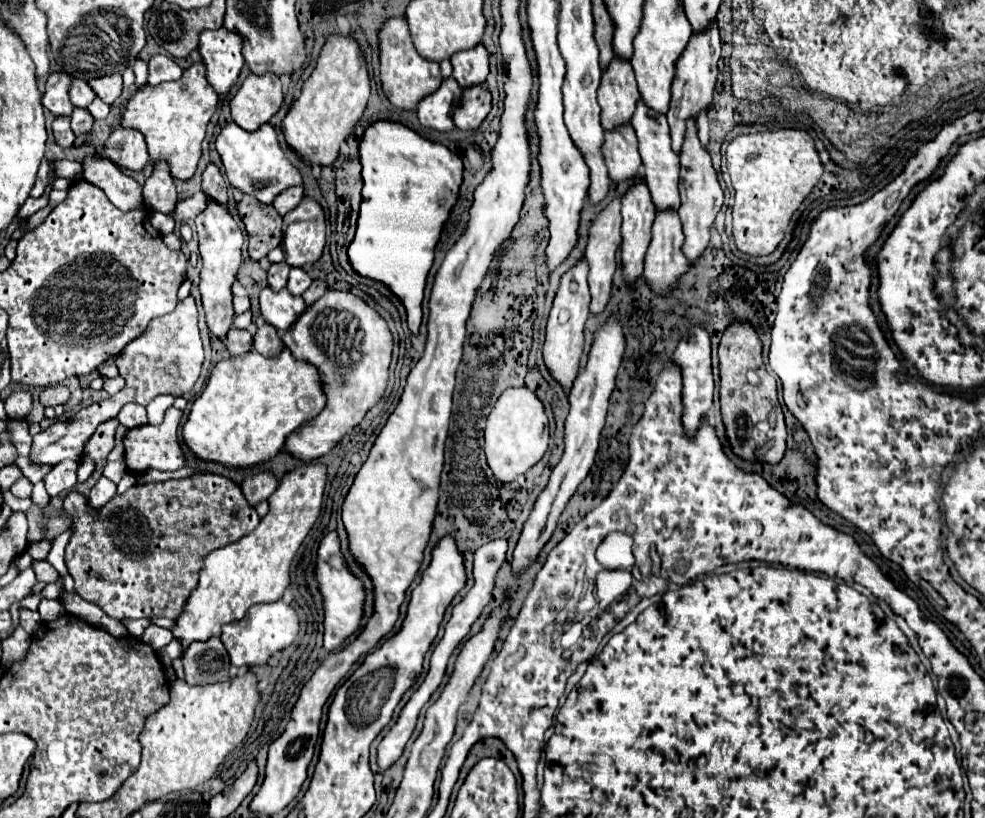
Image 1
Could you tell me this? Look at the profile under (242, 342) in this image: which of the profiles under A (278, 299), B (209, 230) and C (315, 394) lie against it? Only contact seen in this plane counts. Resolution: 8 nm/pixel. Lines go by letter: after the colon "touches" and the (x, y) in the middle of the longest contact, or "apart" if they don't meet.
A: apart
B: touches (227, 333)
C: touches (242, 356)

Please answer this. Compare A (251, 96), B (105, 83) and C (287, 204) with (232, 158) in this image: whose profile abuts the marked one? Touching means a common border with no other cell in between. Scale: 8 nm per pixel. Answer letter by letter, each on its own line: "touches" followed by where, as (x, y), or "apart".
A: touches (246, 130)
B: apart
C: touches (286, 190)

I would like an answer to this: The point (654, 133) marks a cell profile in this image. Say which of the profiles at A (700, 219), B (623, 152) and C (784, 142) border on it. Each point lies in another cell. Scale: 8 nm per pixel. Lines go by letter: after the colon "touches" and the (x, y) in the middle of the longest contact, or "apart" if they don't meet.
A: touches (678, 183)
B: touches (637, 146)
C: apart

